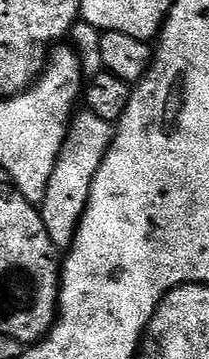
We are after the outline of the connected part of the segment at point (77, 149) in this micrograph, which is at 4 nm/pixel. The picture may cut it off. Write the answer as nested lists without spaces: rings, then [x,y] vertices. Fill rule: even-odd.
[[[88,109],[82,110],[82,115],[81,112],[74,114],[69,124],[57,164],[51,173],[51,181],[47,181],[45,199],[39,204],[43,225],[49,230],[51,241],[59,249],[68,249],[73,243],[77,226],[87,209],[95,175],[99,173],[99,167],[109,153],[114,134],[114,124],[103,121],[103,117],[95,117],[95,113]]]

